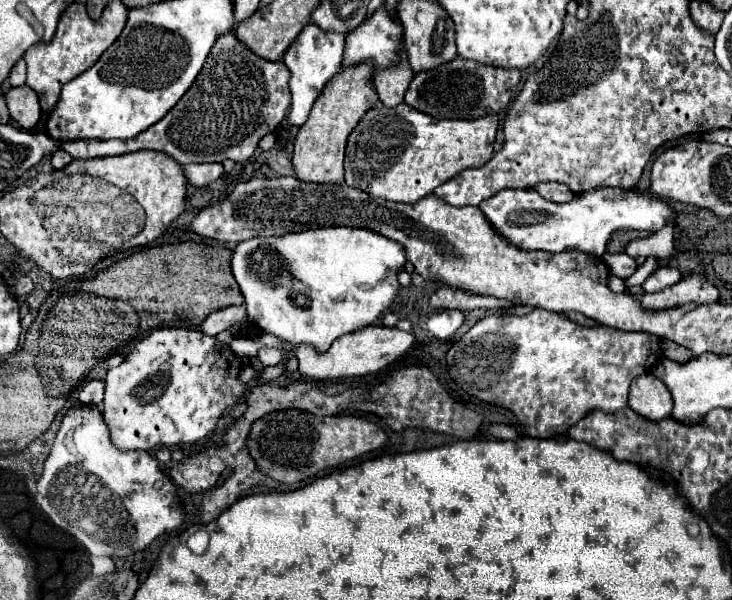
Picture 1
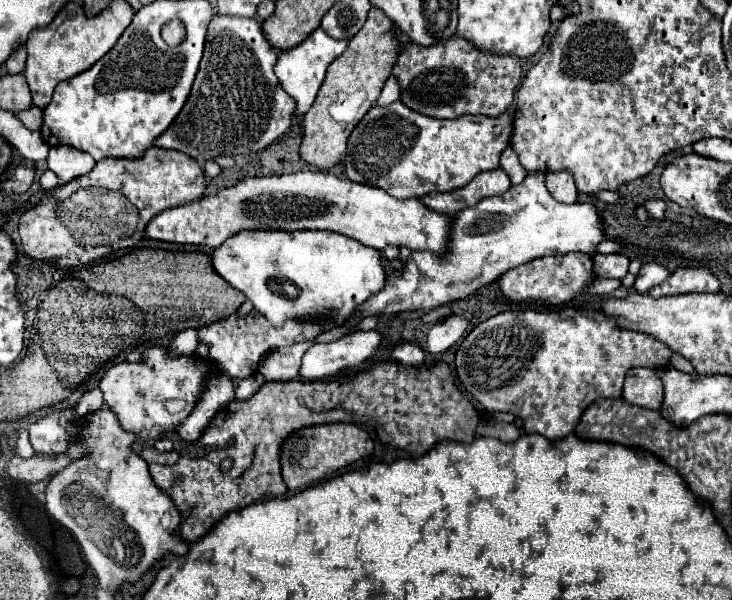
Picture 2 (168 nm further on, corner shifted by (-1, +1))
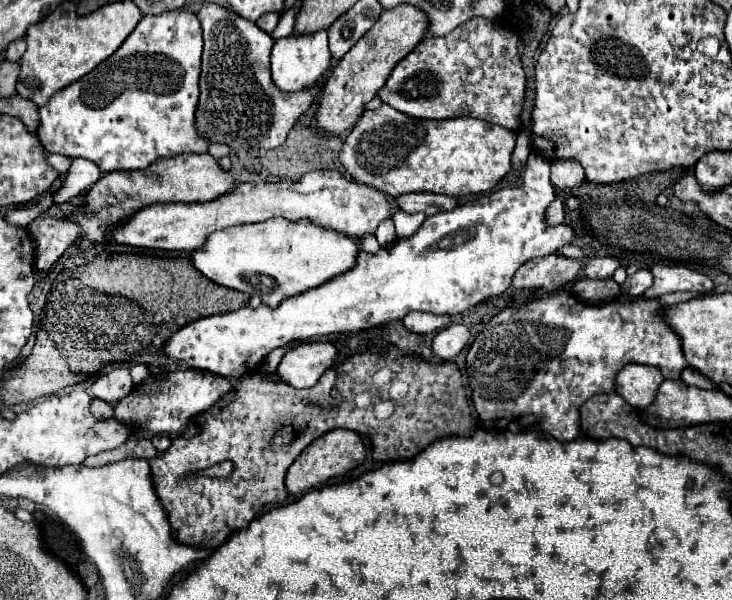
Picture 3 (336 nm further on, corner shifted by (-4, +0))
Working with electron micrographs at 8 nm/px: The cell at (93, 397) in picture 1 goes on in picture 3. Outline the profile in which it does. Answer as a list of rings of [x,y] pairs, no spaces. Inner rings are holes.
[[[92,399],[92,403],[90,403],[90,413],[92,413],[96,419],[110,419],[110,417],[112,417],[112,405],[108,405],[106,401],[100,401],[100,399]]]

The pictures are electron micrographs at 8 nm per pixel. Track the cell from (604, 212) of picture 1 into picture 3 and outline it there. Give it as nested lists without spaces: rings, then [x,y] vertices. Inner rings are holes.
[[[532,151],[526,163],[526,179],[522,187],[498,189],[480,195],[474,201],[464,203],[454,211],[426,217],[426,221],[422,223],[422,227],[414,237],[398,239],[396,245],[392,245],[392,249],[380,249],[378,253],[360,251],[360,261],[356,263],[356,269],[350,269],[348,273],[342,273],[340,277],[334,277],[332,281],[316,289],[310,289],[300,297],[290,297],[288,301],[282,301],[280,307],[276,309],[266,309],[266,305],[252,309],[250,305],[246,305],[244,309],[232,313],[220,313],[194,321],[192,325],[182,327],[178,333],[174,333],[174,337],[168,339],[168,343],[164,345],[164,353],[188,367],[206,369],[222,377],[242,379],[258,373],[264,357],[272,349],[294,343],[296,339],[304,341],[330,333],[360,331],[402,319],[410,311],[422,311],[434,315],[458,315],[468,307],[478,305],[486,297],[504,293],[510,287],[518,267],[524,265],[526,261],[556,253],[558,249],[574,241],[576,235],[570,225],[548,223],[546,209],[552,201],[554,201],[554,187],[550,183],[550,163]]]

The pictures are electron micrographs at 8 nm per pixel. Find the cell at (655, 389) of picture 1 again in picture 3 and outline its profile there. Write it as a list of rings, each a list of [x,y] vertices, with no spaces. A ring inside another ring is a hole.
[[[630,363],[616,375],[616,393],[622,395],[632,407],[646,409],[654,403],[662,381],[664,377],[658,367]]]

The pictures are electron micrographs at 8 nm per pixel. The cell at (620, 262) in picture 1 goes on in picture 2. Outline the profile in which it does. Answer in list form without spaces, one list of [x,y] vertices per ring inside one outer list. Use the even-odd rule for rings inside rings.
[[[595,254],[593,272],[597,278],[623,278],[629,268],[629,258],[623,254]]]

